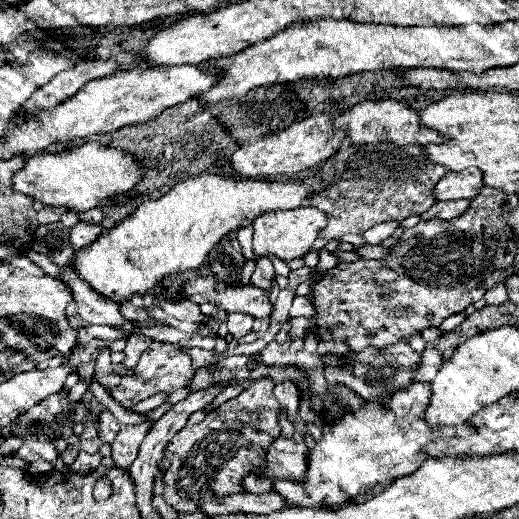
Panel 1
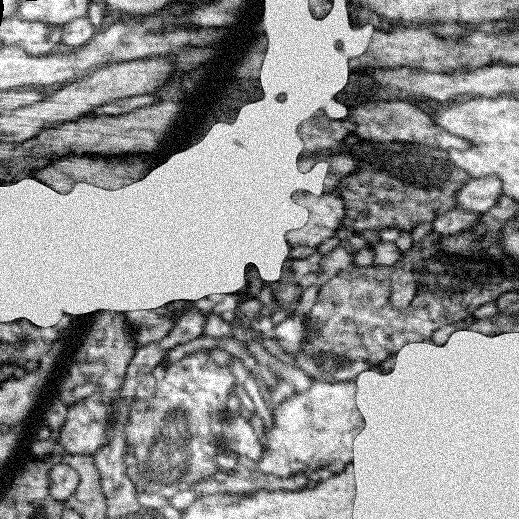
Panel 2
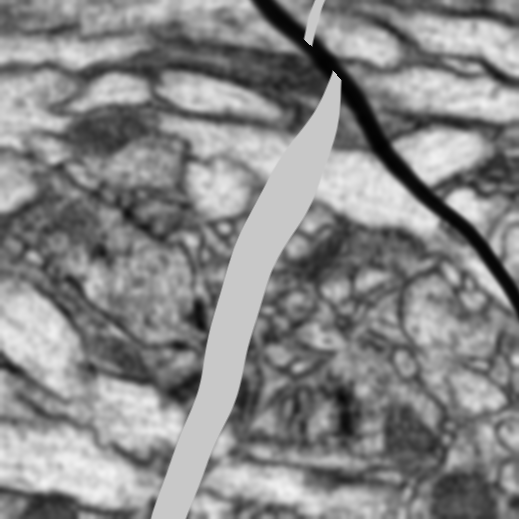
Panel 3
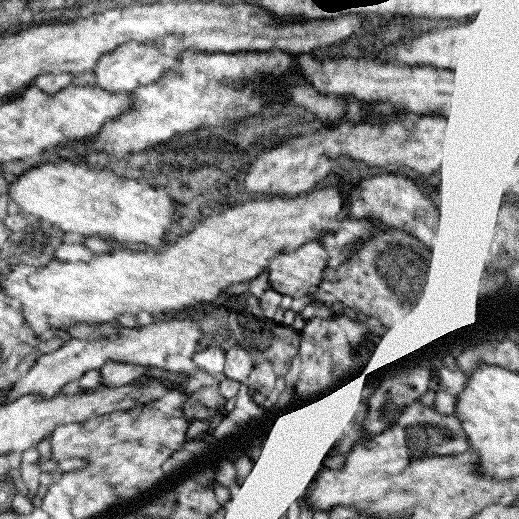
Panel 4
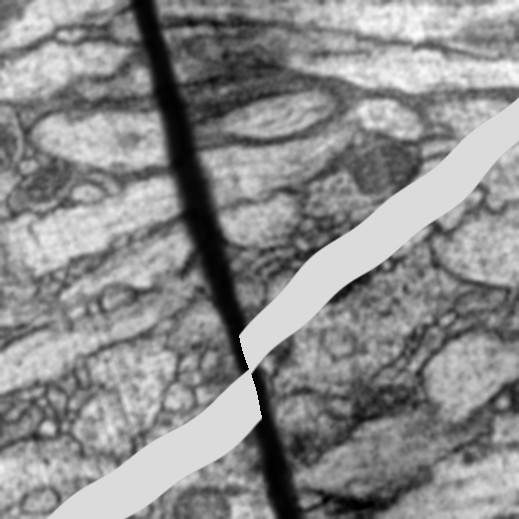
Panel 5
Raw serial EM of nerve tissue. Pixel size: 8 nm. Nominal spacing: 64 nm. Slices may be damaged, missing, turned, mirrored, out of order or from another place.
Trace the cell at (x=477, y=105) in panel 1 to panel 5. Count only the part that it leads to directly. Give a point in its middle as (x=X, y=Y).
(x=511, y=160)

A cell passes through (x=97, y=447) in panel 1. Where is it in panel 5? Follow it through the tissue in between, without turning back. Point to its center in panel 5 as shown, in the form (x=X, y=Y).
(x=56, y=399)

